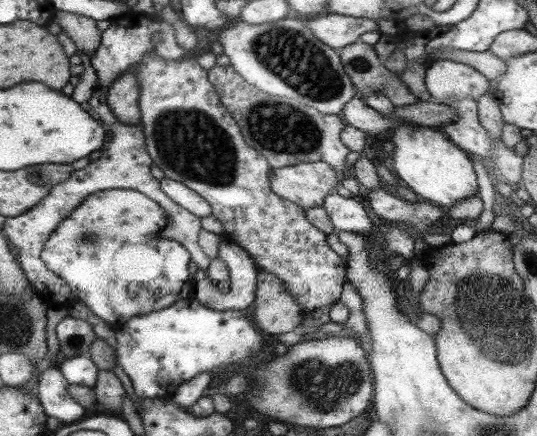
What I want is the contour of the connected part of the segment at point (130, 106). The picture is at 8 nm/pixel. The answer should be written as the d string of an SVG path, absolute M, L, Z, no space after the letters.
M124 73L117 77L107 87L107 106L121 124L138 125L140 122L139 112L139 82L134 73Z

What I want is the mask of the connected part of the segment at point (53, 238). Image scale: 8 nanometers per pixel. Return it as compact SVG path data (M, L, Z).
M112 189L107 191L98 191L94 194L87 196L75 209L68 213L67 217L60 221L59 225L53 229L51 235L47 237L47 241L41 249L41 255L39 255L40 260L43 260L43 265L52 274L55 274L59 279L65 280L69 285L71 290L71 295L73 301L81 302L91 312L93 316L97 316L99 320L103 320L108 325L112 327L120 326L126 323L131 316L144 315L148 312L158 311L162 308L167 308L167 306L179 301L179 299L184 299L189 294L192 294L193 290L193 280L189 278L189 262L190 254L173 239L165 239L163 237L157 237L157 232L164 229L167 225L167 216L159 206L155 204L153 200L146 198L143 194L135 191L122 190L122 189Z

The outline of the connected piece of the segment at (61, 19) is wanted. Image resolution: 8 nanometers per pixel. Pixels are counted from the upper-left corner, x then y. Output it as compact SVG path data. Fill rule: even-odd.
M55 11L53 22L61 26L61 30L73 41L76 50L85 56L91 57L95 49L100 45L99 29L95 27L95 21L81 14Z

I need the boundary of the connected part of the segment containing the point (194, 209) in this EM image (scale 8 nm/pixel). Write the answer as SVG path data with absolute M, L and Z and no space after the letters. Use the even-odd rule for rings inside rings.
M165 177L159 179L158 182L163 194L180 208L189 211L199 218L211 215L209 204L202 200L195 192L183 186L183 184Z

